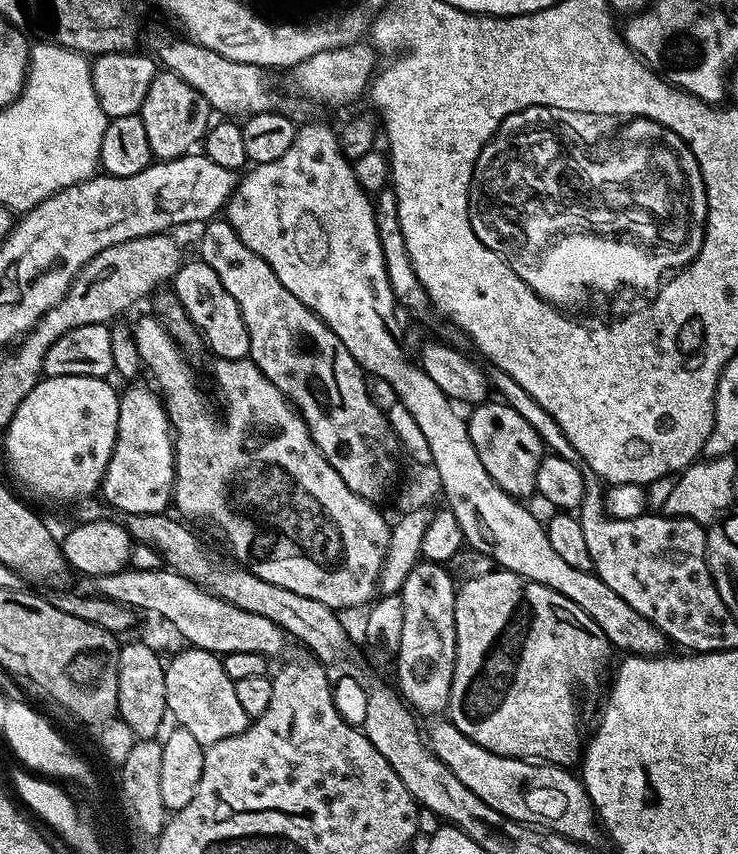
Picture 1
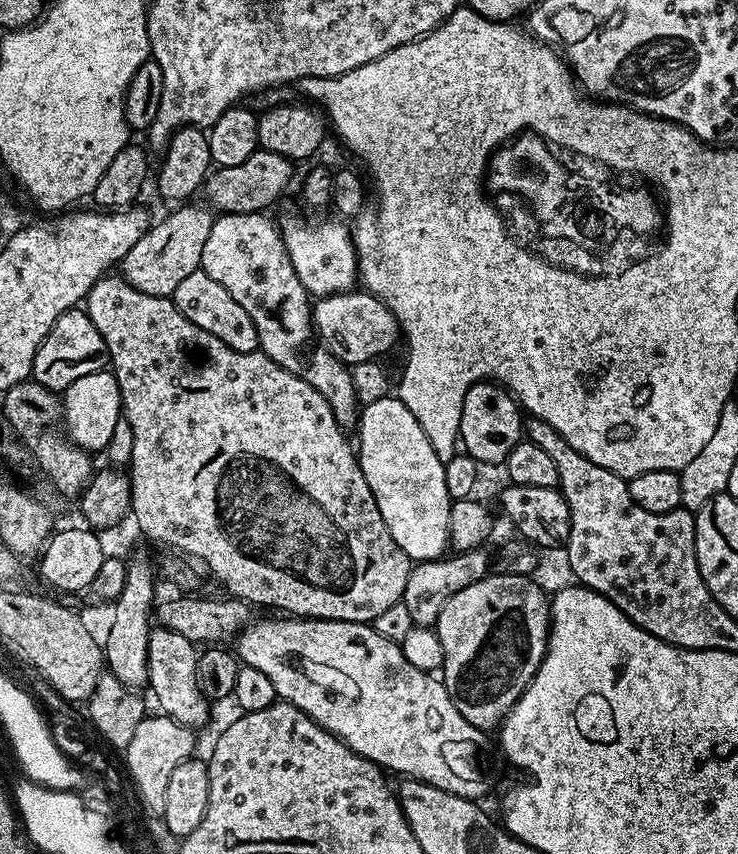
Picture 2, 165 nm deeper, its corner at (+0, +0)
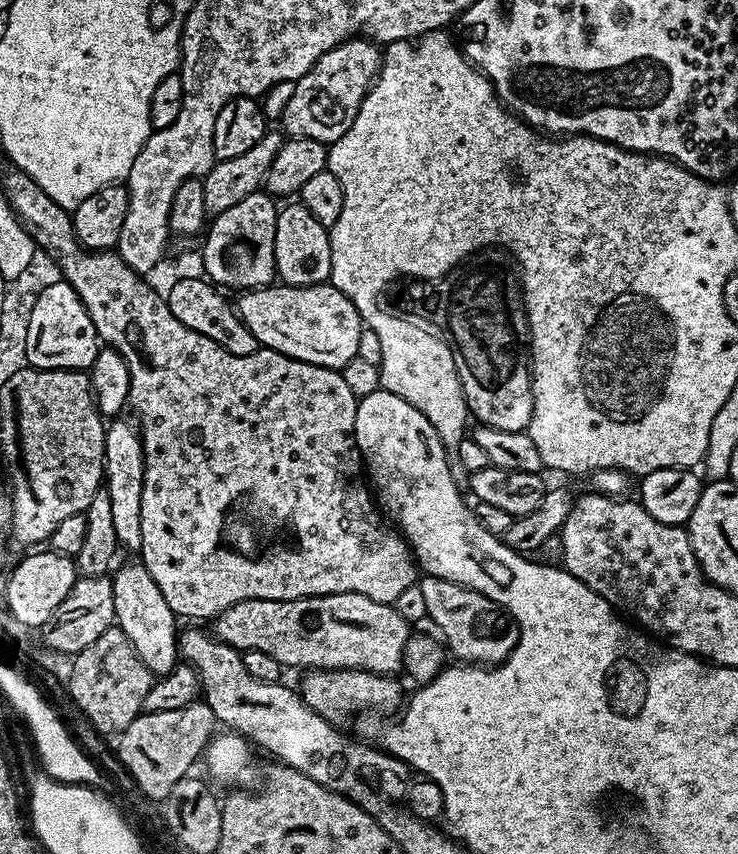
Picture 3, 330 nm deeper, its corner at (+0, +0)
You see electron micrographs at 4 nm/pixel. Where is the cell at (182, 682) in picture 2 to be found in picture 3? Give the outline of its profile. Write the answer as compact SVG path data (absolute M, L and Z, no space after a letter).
M143 563L124 564L115 569L112 576L114 586L115 623L130 638L138 658L146 662L153 674L163 674L175 668L178 663L178 617L166 606L162 590L154 583L154 578L144 569Z

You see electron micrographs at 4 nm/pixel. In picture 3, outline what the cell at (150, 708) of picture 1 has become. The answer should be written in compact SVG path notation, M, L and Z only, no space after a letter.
M116 418L106 428L103 487L110 494L110 507L114 517L114 534L121 549L139 553L142 546L142 482L144 481L144 451L139 427L131 419Z

